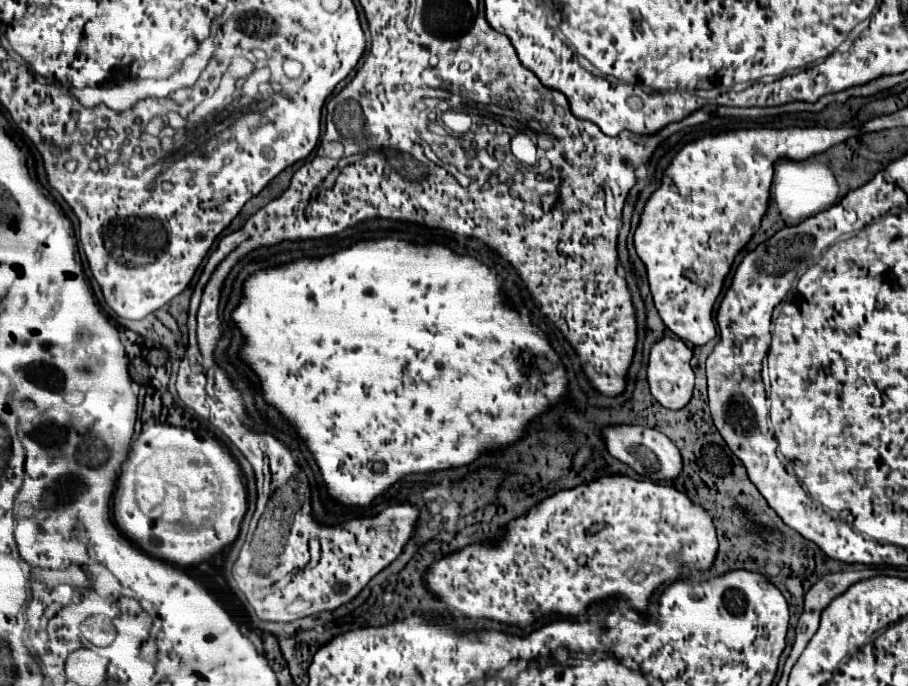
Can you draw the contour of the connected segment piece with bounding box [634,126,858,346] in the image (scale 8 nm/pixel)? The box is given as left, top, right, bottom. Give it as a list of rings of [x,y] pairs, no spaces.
[[[750,128],[750,130],[728,130],[720,134],[708,134],[688,142],[662,172],[660,186],[646,200],[640,214],[638,228],[634,232],[634,246],[648,270],[648,284],[652,290],[654,306],[666,324],[680,340],[704,346],[716,337],[716,326],[712,310],[718,294],[722,292],[724,280],[736,254],[750,242],[760,230],[762,218],[770,206],[770,184],[774,164],[786,156],[790,160],[808,160],[828,148],[856,136],[856,128]]]

